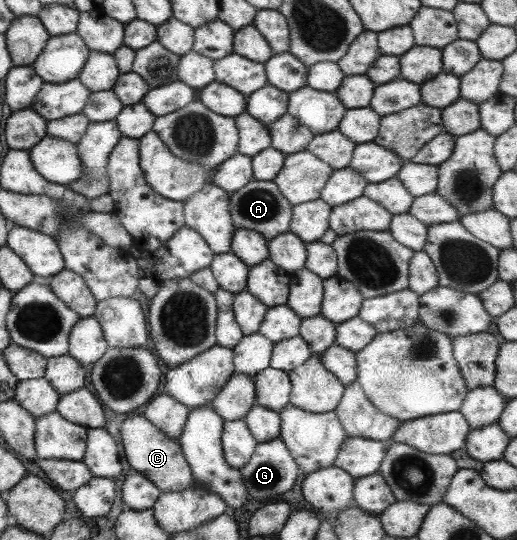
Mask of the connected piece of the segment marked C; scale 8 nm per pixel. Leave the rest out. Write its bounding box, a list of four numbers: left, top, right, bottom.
[120,414,196,493]

